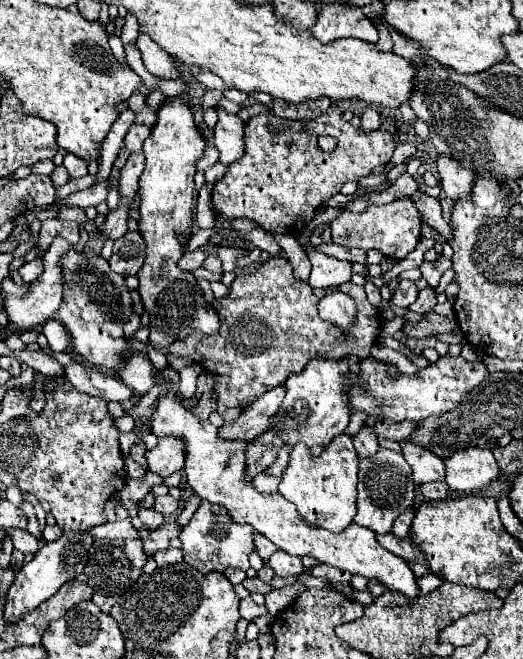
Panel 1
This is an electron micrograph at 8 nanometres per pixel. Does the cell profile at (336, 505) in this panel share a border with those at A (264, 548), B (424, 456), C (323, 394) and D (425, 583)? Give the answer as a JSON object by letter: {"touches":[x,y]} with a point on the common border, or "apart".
{"A":"apart","B":"apart","C":{"touches":[322,449]},"D":"apart"}

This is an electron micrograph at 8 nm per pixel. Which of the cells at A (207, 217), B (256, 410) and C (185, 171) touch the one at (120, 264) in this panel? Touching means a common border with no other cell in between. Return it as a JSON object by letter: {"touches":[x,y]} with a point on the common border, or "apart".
{"A":"apart","B":"apart","C":{"touches":[145,251]}}

